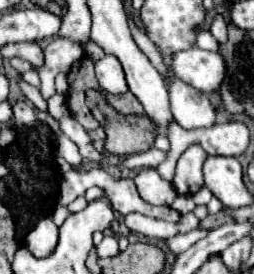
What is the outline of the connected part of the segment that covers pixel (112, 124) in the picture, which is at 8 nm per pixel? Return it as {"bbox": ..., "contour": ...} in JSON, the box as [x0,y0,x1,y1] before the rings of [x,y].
{"bbox":[87,91,157,157],"contour":[[[87,91],[87,107],[91,109],[93,117],[101,123],[105,129],[105,151],[117,157],[143,153],[147,151],[155,137],[157,127],[143,115],[119,115],[107,101],[101,91]]]}

